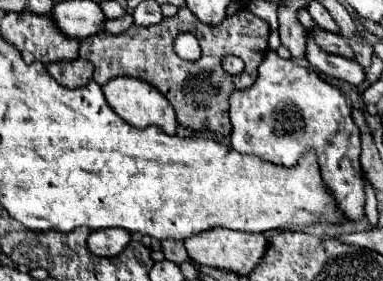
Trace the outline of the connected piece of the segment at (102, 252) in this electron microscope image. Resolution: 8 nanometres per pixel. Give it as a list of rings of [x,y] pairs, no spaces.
[[[106,228],[92,231],[88,237],[88,249],[98,257],[114,257],[124,251],[130,241],[130,233],[122,228]]]

